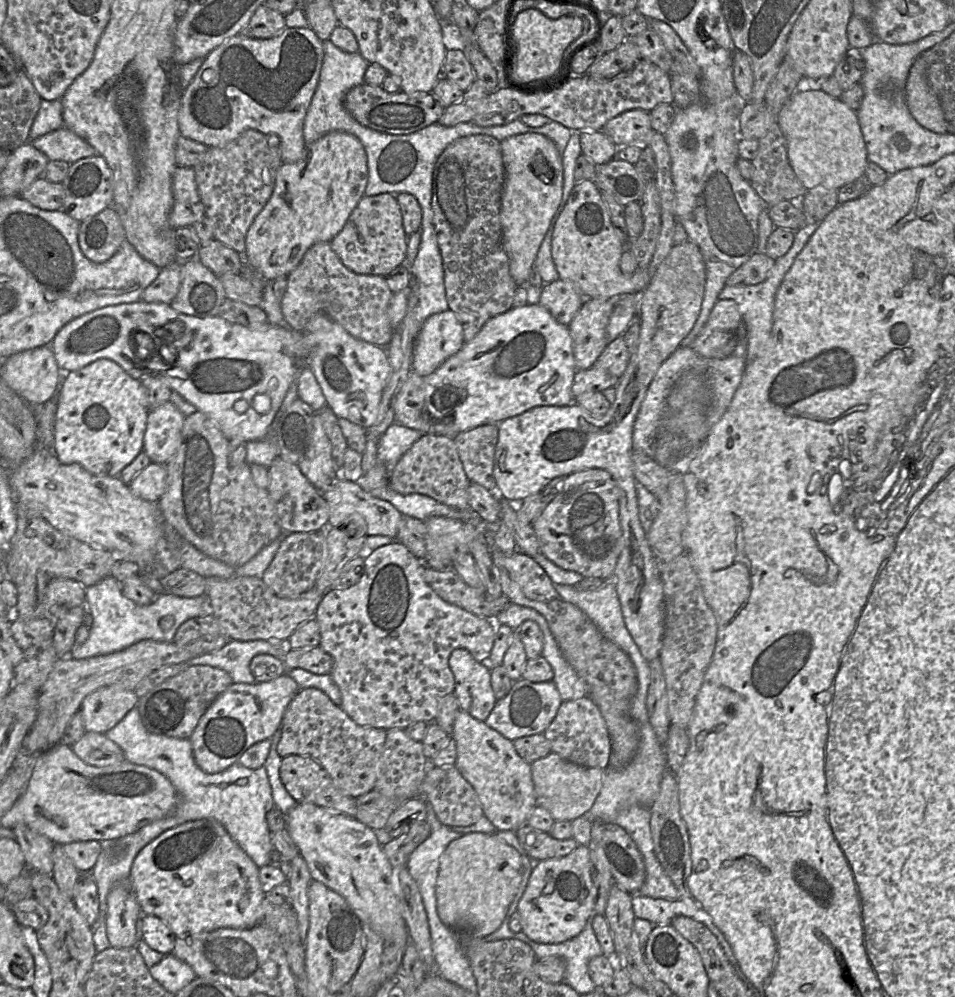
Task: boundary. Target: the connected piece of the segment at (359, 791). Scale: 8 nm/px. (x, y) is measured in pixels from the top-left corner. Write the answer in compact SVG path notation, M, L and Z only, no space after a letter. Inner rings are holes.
M305 688L294 696L281 723L278 754L301 755L316 760L344 794L357 798L374 789L378 763L386 741L387 731L356 724L348 714L317 688Z

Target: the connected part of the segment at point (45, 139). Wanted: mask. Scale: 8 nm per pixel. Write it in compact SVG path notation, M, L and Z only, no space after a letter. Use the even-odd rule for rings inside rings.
M61 127L50 133L42 135L29 143L32 143L32 145L37 150L45 154L49 159L49 161L62 160L62 161L66 161L70 165L81 158L94 156L98 154L93 146L91 146L88 142L86 142L78 135L74 134L66 127Z

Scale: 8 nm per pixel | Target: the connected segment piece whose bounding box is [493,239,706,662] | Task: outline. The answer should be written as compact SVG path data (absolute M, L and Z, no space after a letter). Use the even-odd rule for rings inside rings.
M686 240L682 244L675 245L672 247L671 251L667 255L667 257L662 261L662 263L658 266L656 271L651 277L651 281L647 288L641 293L641 302L639 303L639 316L641 319L641 330L639 337L639 345L635 353L631 355L629 364L626 368L626 371L623 373L620 378L618 384L616 385L616 399L610 405L609 410L603 416L593 416L587 410L585 410L582 406L577 404L576 402L567 406L538 406L534 407L520 415L507 418L499 423L499 435L498 442L496 445L496 451L494 456L494 468L493 475L496 482L496 492L497 494L511 503L519 503L525 498L532 496L543 489L547 484L554 480L560 480L564 478L566 475L585 470L589 468L600 468L604 469L610 473L612 478L616 481L619 487L619 523L622 533L622 547L620 554L617 559L617 563L614 569L614 577L615 577L615 585L616 591L618 595L618 599L621 606L621 611L623 615L623 619L625 625L631 634L634 642L638 646L642 656L649 662L660 655L660 651L662 648L662 640L664 636L664 592L663 592L663 584L660 577L660 571L656 567L652 559L652 550L647 541L646 533L642 529L639 516L638 516L638 506L637 506L637 497L636 497L636 480L634 478L633 473L633 461L632 461L632 453L633 453L633 428L635 424L635 420L637 418L637 414L640 410L641 404L645 398L648 387L653 380L655 374L658 369L662 365L662 363L680 346L681 341L689 334L696 319L699 316L702 301L704 298L704 290L705 290L705 281L706 281L706 271L705 271L705 263L703 256L699 247L690 240Z

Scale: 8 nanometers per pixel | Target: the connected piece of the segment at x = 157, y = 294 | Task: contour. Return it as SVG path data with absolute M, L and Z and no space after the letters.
M173 262L160 270L157 278L143 291L141 300L147 303L170 304L181 284L181 262Z

